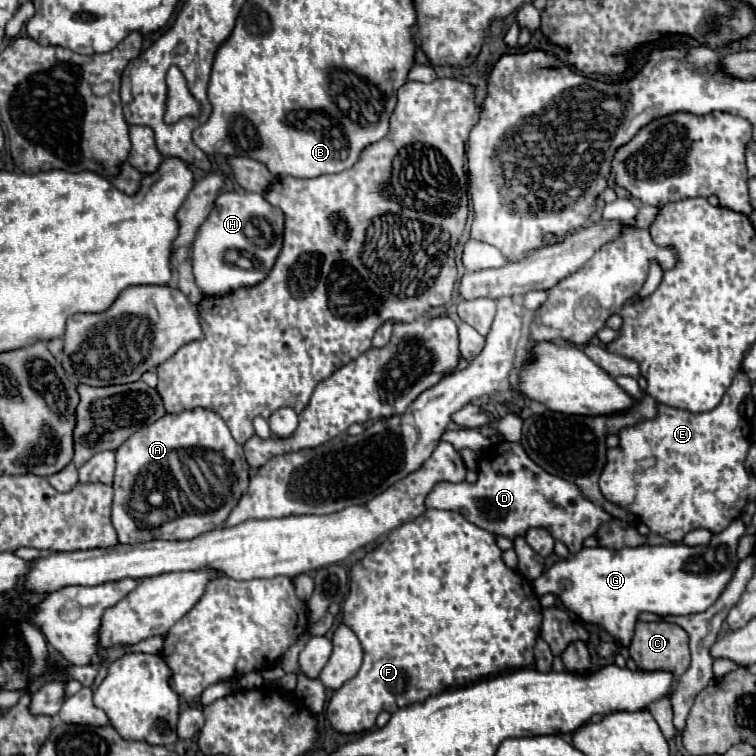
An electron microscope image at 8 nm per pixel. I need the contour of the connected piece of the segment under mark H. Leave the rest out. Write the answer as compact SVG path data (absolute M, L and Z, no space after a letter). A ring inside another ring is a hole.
M220 193L216 199L216 205L212 209L212 213L208 215L208 219L200 225L196 239L194 239L194 247L192 247L192 271L196 277L196 285L200 287L200 291L204 295L226 295L230 291L236 291L240 287L254 287L258 283L262 283L270 269L274 267L280 251L282 251L282 243L284 243L284 213L278 207L272 207L260 193ZM226 249L236 249L236 251L250 251L256 259L260 259L260 267L254 267L252 271L240 269L236 265L228 265L224 263L222 255L226 253Z

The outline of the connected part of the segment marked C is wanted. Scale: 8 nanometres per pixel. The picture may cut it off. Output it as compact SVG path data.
M636 623L630 657L644 671L668 669L680 677L690 667L688 633L674 623Z

